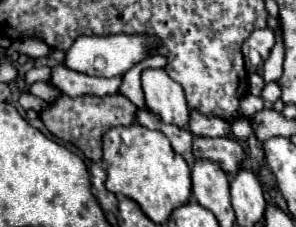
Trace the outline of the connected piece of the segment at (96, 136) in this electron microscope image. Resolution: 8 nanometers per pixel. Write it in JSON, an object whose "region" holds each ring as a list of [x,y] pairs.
{"region":[[[60,95],[46,111],[40,113],[40,119],[44,121],[44,125],[48,127],[52,135],[76,145],[90,161],[100,161],[102,159],[102,135],[112,127],[134,123],[134,113],[136,113],[136,105],[132,105],[124,95],[108,95],[108,97]]]}

